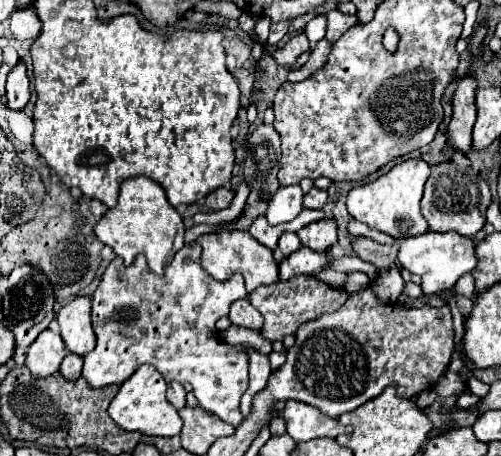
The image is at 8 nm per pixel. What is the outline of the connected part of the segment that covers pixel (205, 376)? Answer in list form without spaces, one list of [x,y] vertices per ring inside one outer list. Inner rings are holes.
[[[196,242],[186,244],[182,250],[174,254],[174,260],[166,266],[166,274],[158,276],[150,272],[148,268],[136,268],[136,292],[132,286],[124,280],[126,264],[122,258],[114,258],[110,266],[106,268],[94,296],[92,296],[92,324],[94,332],[98,336],[98,344],[92,352],[84,356],[84,370],[82,376],[90,382],[90,386],[110,386],[110,384],[124,384],[142,364],[154,366],[166,382],[190,382],[194,386],[194,396],[198,398],[198,406],[210,414],[216,414],[220,420],[240,426],[244,416],[240,414],[240,398],[248,388],[248,354],[240,346],[226,344],[218,330],[216,320],[222,316],[228,316],[230,304],[246,298],[248,292],[244,288],[242,274],[234,274],[226,282],[214,282],[202,270],[200,262],[200,246]]]

